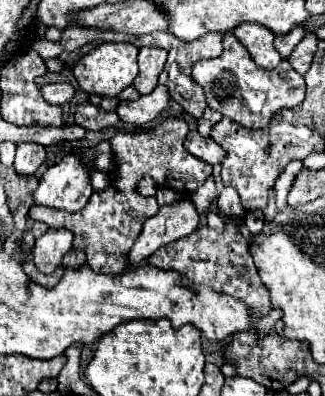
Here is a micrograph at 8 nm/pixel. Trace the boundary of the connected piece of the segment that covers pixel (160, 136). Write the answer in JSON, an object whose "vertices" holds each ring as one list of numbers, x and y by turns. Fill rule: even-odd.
{"vertices":[[180,117,166,119,164,123,138,131,112,137,112,155,114,155,114,179,104,191,94,191,84,209,76,213,64,213,52,209,52,229,68,229,74,233,72,249,86,253,86,263,96,273,122,273,126,263,126,253,138,239,142,225,148,217,156,215,158,203,156,197,144,197,138,193,138,183,144,177,152,177,160,187,172,187,174,191,194,193,204,181,212,175,212,165,192,157,182,141,188,133,188,125]]}

